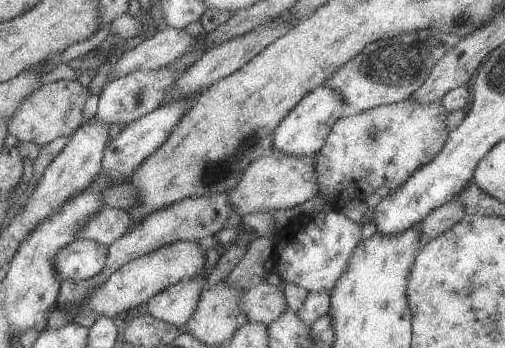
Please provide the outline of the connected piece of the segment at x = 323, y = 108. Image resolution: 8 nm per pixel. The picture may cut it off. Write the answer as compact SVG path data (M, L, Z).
M320 85L311 93L305 94L288 113L288 116L276 127L273 148L276 151L297 157L315 155L324 146L336 121L348 113L348 106L341 94L333 88Z

